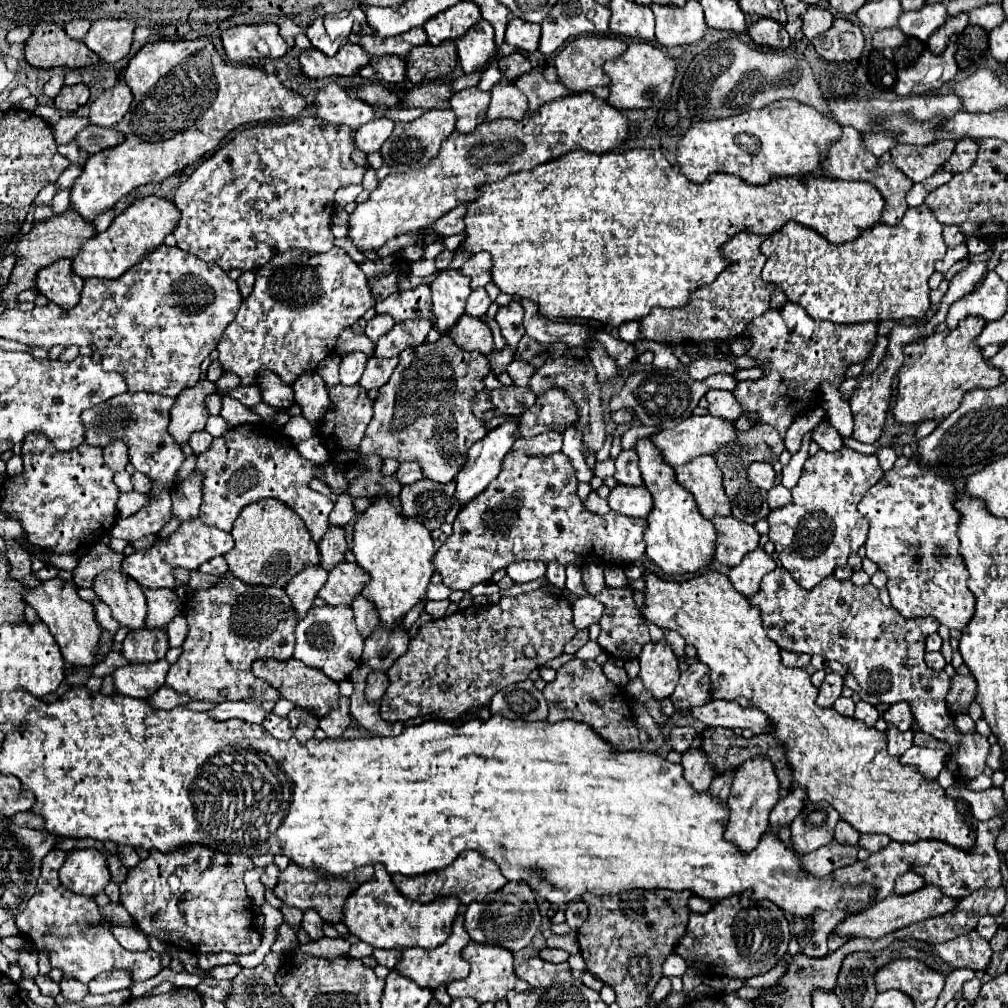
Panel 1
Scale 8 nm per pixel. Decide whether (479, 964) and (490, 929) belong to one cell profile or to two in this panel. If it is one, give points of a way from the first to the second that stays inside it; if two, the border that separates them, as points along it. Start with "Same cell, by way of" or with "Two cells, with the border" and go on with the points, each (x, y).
Two cells, with the border (471, 941), (482, 944), (493, 944), (496, 946), (501, 946), (502, 948), (512, 951), (513, 953)

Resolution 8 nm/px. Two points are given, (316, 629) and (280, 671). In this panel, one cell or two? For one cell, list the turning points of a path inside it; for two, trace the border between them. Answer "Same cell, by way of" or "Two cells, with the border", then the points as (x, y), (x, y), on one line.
Two cells, with the border (293, 657), (296, 660), (300, 660), (300, 662), (304, 662), (306, 666), (321, 670), (328, 678), (338, 683)

